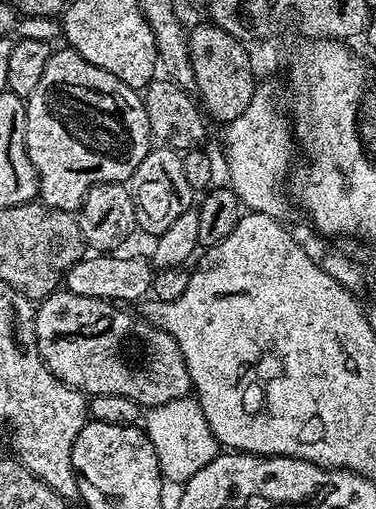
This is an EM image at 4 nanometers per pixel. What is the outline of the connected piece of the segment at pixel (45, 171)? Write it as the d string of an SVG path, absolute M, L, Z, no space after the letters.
M67 46L61 48L61 52L60 49L53 51L50 62L46 62L46 74L42 74L42 79L38 81L38 86L34 89L34 94L30 94L30 98L26 102L28 121L26 122L26 130L24 131L24 147L28 150L30 162L36 168L38 196L42 203L48 208L57 208L59 211L75 213L80 205L83 204L86 194L94 186L98 186L99 184L124 184L131 181L134 170L138 170L142 158L146 158L146 154L150 150L150 143L148 144L150 133L148 130L146 110L144 109L144 101L137 89L126 86L126 82L114 78L114 74L110 74L90 62L86 62L86 58L82 58L73 48Z

